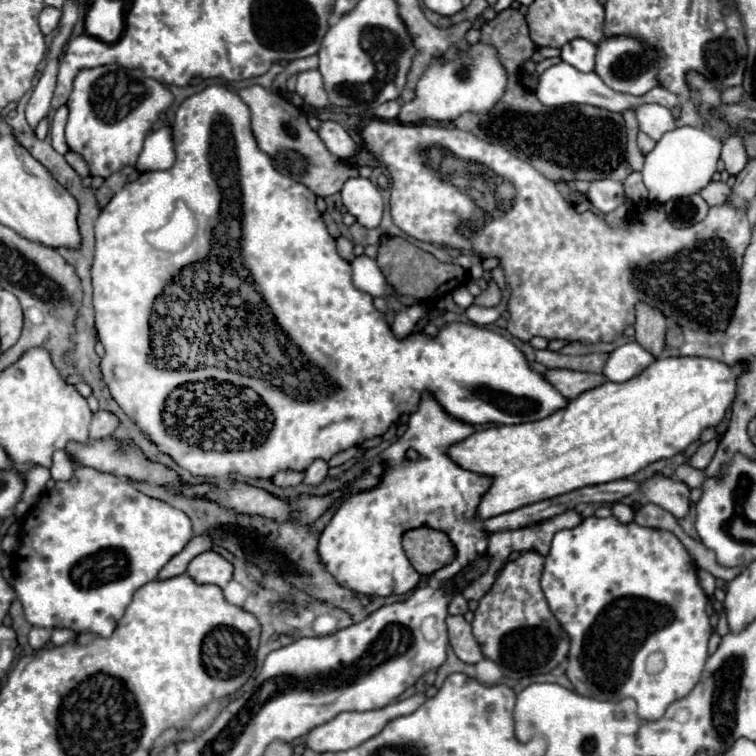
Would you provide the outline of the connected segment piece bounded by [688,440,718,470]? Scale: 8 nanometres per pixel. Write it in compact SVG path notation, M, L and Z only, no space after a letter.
M712 440L712 442L708 442L708 444L700 446L700 448L698 448L698 452L688 460L688 466L696 468L696 470L704 470L704 468L708 466L708 462L712 460L714 452L716 452L716 446L718 446L718 442L716 442L716 440Z

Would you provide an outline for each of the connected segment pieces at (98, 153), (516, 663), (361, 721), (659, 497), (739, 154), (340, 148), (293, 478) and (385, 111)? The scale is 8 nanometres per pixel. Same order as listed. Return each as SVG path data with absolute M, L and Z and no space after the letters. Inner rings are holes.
M116 64L82 70L74 80L72 94L66 102L70 112L66 144L86 160L92 176L110 178L124 166L136 164L146 132L172 100L172 92L164 84L144 76L142 70L128 70Z
M522 552L518 560L508 562L498 574L490 592L480 600L472 628L486 658L494 660L504 676L518 680L522 676L552 672L568 654L568 636L552 616L548 602L540 590L540 574L544 556ZM526 630L526 632L514 632ZM542 630L542 632L532 632Z
M418 694L418 704L416 704L416 696L410 696L410 698L404 698L402 702L394 702L394 704L388 704L386 708L380 708L380 710L370 710L370 712L342 712L338 714L334 720L322 724L322 726L316 726L308 732L308 740L306 740L306 746L312 748L314 752L338 752L338 750L350 750L350 748L356 748L358 744L366 742L368 738L376 736L392 718L398 718L398 716L408 716L412 714L426 698L422 694Z
M654 476L646 480L640 490L646 494L648 502L666 508L678 520L686 518L690 512L690 488L684 482L676 482L664 476Z
M732 136L728 142L722 144L722 160L724 160L726 172L730 176L738 176L744 170L744 166L748 164L748 160L746 160L744 146L742 146L740 138Z
M334 120L322 122L318 128L318 136L326 144L326 148L342 160L348 160L356 154L356 144L354 144L352 136L348 134L348 130L340 122L334 122Z
M280 472L280 474L276 474L276 476L272 478L272 482L274 482L274 486L278 486L278 488L290 488L290 486L300 484L302 478L304 478L302 472Z
M388 100L388 102L380 104L380 106L374 110L374 114L376 114L378 118L382 118L382 120L396 120L398 112L400 112L400 102L396 102L396 100Z

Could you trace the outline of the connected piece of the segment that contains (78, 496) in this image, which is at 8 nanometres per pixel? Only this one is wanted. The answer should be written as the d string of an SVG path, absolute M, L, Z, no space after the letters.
M78 466L76 474L68 480L68 482L56 482L52 490L48 490L40 502L30 510L30 514L24 518L24 524L20 528L20 546L16 552L16 582L14 582L14 590L18 594L18 600L24 606L24 616L32 626L40 626L40 628L70 628L76 634L82 632L94 632L98 636L112 636L116 622L122 618L126 606L132 602L132 596L138 588L142 588L144 584L156 580L158 572L164 568L164 564L180 554L184 550L184 546L192 540L192 526L190 526L190 518L182 512L172 508L166 502L148 498L144 494L140 494L134 486L128 486L126 478L120 478L116 474L108 474L108 472L100 472L88 466Z

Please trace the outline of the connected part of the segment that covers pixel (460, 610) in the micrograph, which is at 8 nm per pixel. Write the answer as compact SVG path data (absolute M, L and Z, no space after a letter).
M462 594L452 596L452 600L450 600L450 604L448 604L448 612L450 612L450 614L466 614L466 612L468 612L468 602L466 602L466 598L464 598Z

